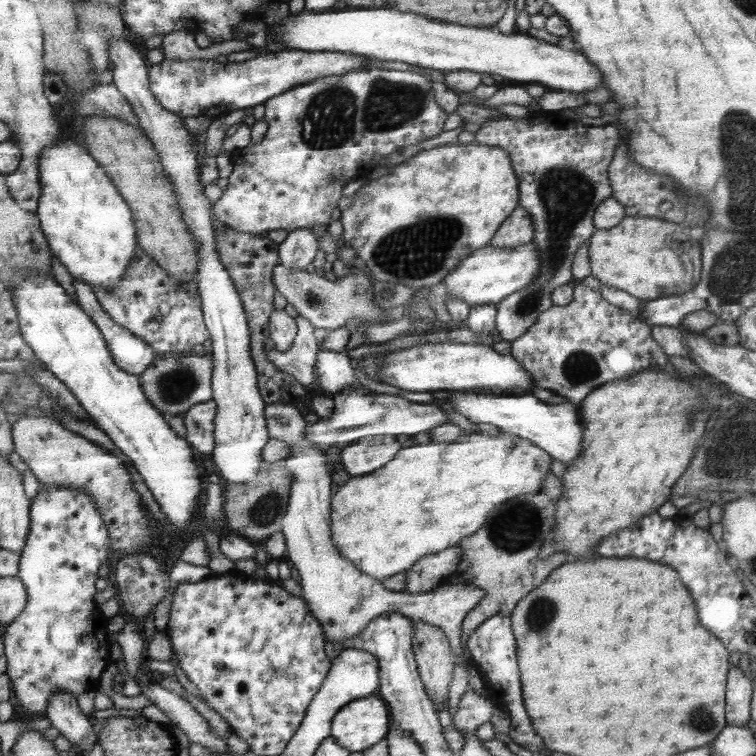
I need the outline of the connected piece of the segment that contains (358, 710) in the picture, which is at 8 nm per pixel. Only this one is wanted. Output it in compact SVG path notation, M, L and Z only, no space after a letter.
M366 696L347 703L341 710L335 712L330 724L330 735L335 739L335 743L350 753L363 752L384 739L390 725L390 711L386 703L378 696Z

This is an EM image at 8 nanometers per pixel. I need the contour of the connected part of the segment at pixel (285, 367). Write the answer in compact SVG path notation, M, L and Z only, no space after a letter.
M297 316L295 327L297 332L291 346L281 352L268 347L265 350L265 359L269 360L275 368L291 375L306 390L315 384L315 362L319 342L313 335L313 326L303 316Z

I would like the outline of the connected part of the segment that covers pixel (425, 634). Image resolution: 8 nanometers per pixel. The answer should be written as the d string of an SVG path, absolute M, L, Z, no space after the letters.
M421 621L413 623L412 652L425 693L433 703L435 714L447 701L447 686L453 670L449 640L441 629Z

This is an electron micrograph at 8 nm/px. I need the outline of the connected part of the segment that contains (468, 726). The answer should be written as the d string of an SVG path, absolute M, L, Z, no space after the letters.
M471 688L460 696L457 711L453 716L453 726L457 732L474 732L490 720L494 709L493 698L476 693Z

